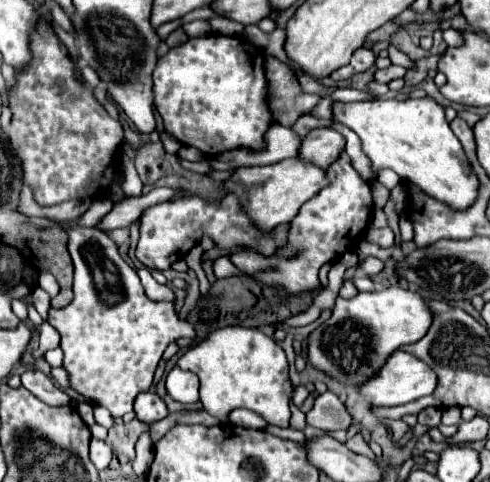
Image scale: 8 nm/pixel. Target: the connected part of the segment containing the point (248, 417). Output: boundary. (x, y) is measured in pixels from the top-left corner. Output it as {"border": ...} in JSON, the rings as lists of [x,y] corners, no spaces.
{"border":[[[235,410],[229,420],[237,426],[245,426],[245,428],[257,428],[257,430],[265,430],[267,428],[267,422],[265,418],[257,416],[255,412],[249,412],[249,410]]]}

